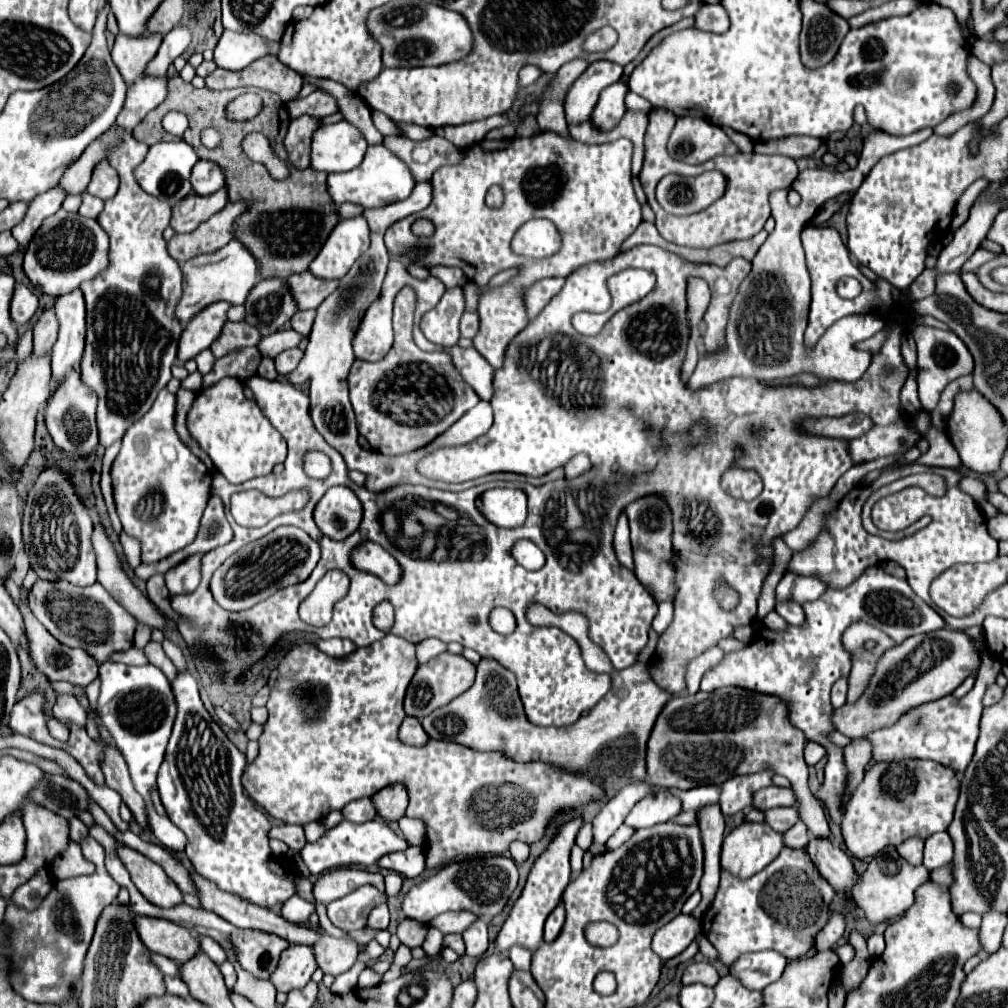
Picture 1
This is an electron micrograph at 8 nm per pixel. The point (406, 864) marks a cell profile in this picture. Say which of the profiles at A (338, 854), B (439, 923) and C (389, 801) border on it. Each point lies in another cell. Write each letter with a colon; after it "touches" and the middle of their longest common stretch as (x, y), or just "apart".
A: touches (391, 852)
B: apart
C: apart

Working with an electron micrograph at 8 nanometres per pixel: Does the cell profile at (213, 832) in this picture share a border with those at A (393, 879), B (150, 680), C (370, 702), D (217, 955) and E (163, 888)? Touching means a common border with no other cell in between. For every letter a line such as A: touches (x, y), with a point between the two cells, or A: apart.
A: apart
B: touches (170, 732)
C: touches (251, 797)
D: apart
E: apart

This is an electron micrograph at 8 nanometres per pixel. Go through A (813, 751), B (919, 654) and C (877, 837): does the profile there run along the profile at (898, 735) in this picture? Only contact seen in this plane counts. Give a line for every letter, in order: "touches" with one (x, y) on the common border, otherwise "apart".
A: apart
B: touches (905, 711)
C: touches (922, 759)

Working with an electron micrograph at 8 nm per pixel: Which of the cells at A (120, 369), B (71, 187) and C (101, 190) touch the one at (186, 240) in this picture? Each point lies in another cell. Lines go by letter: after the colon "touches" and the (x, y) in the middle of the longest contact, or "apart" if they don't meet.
A: touches (171, 255)
B: apart
C: apart

